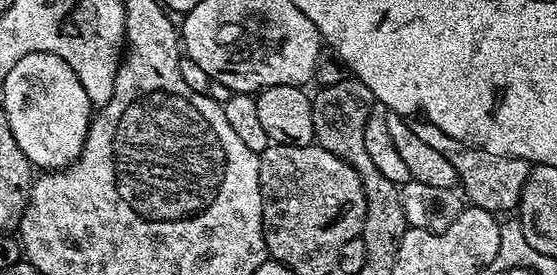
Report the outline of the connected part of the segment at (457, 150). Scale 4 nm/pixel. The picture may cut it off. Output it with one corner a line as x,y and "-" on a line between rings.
424,118
410,119
409,125
422,142
427,142
427,146
433,147
434,150
439,150
439,154
443,154
443,158
447,158
447,162
455,166
460,191
472,207
482,208
494,214
502,214
501,212
509,212
512,208
514,211
520,205
521,191
527,182
531,167
528,160
520,160
503,154
491,154
482,148
464,144
462,140
451,138
451,134
443,134
439,126
435,126

